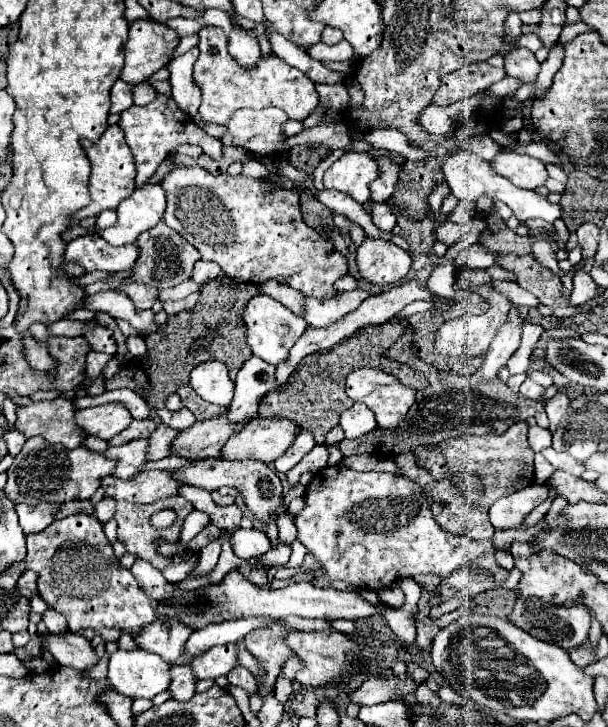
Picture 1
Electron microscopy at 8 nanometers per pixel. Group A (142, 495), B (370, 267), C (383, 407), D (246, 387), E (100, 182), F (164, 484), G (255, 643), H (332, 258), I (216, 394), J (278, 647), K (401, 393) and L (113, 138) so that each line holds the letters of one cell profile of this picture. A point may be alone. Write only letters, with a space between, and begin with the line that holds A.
A F
B
C K
D
E L
G J
H
I

